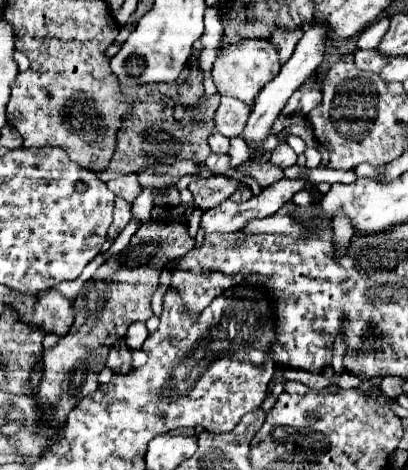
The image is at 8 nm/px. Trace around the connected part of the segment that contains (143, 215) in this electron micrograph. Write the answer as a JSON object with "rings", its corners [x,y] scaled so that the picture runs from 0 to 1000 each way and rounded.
{"rings":[[[368,400],[348,404],[348,413],[324,434],[324,455],[348,472],[368,468],[368,447],[377,443],[377,421],[382,421],[377,404],[368,404]]]}

